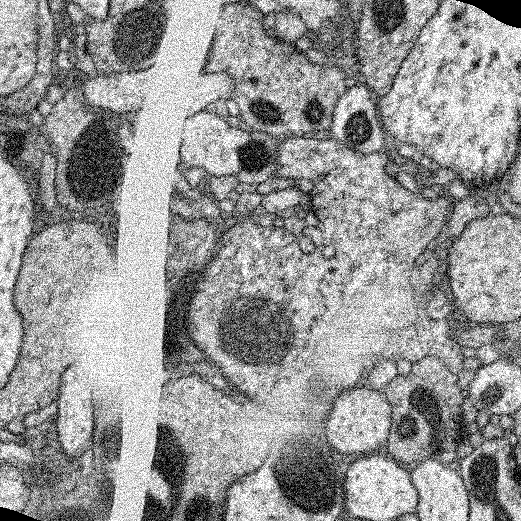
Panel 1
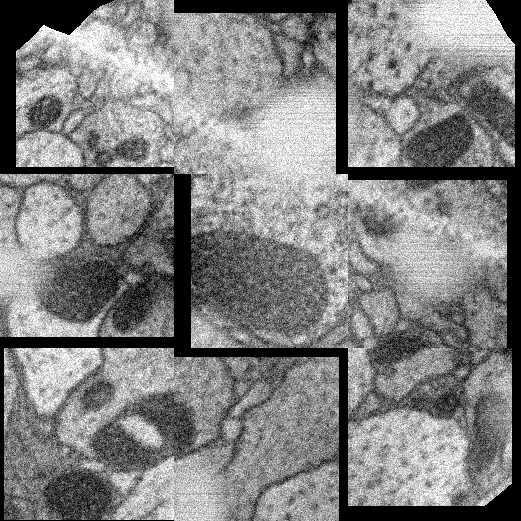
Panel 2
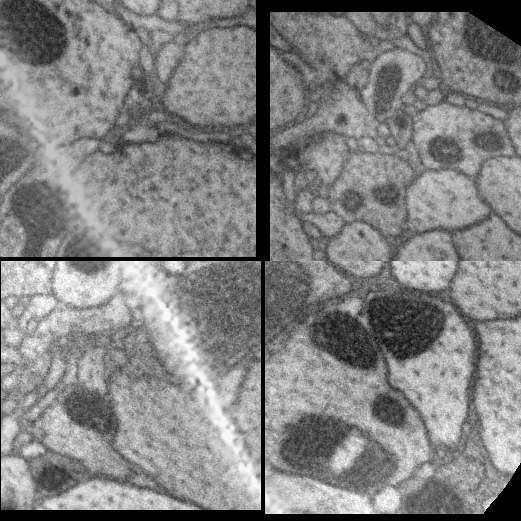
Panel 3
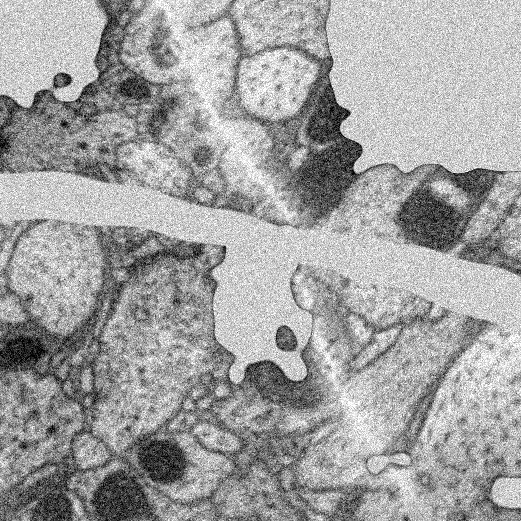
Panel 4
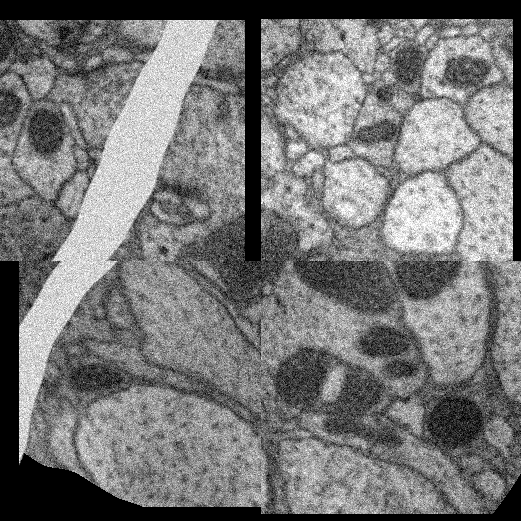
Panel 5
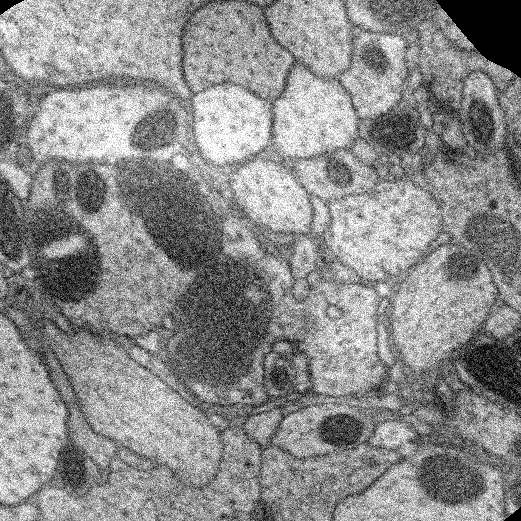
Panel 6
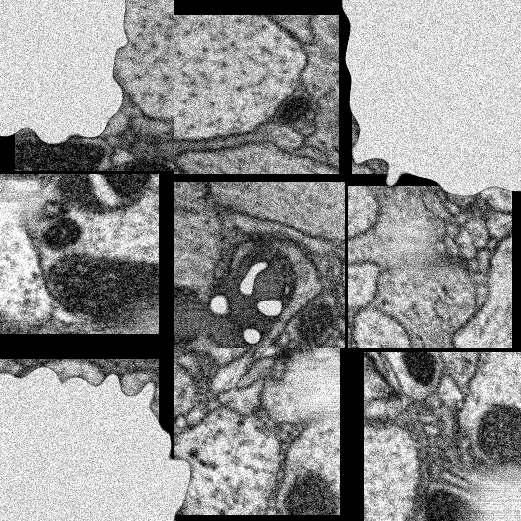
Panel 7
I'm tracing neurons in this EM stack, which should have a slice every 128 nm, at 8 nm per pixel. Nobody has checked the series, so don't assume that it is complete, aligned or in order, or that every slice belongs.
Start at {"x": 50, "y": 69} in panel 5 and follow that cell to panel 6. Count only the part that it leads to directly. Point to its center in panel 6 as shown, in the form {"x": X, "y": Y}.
{"x": 392, "y": 433}

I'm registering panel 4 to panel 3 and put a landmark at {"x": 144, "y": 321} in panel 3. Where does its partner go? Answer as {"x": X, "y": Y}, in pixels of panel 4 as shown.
{"x": 277, "y": 430}

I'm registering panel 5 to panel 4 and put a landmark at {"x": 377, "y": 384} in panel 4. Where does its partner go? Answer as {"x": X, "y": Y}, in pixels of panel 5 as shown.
{"x": 228, "y": 348}

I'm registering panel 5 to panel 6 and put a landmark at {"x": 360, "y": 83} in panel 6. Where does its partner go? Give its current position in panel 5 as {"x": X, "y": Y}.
{"x": 443, "y": 81}

